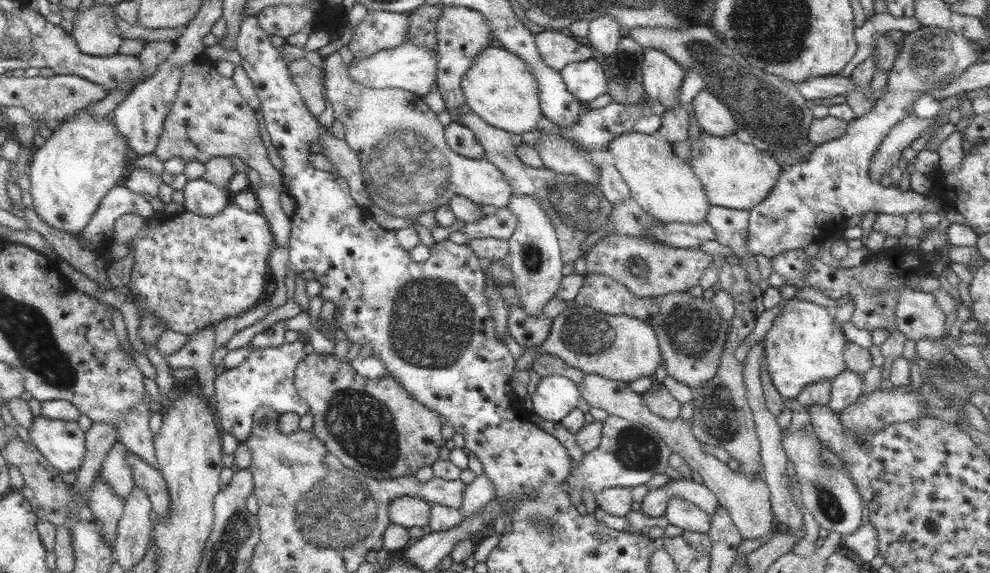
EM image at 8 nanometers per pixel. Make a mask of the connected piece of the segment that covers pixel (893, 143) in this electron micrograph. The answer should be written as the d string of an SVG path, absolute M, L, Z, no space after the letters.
M912 113L903 118L902 122L893 126L874 155L870 165L870 177L875 182L879 182L883 174L888 173L892 167L897 166L897 162L901 158L901 151L909 147L934 122L935 119L921 120Z

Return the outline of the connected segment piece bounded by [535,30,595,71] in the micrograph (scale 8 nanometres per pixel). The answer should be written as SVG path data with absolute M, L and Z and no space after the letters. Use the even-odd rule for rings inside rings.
M544 30L535 35L538 53L542 61L552 69L560 71L570 62L579 62L595 56L589 46L581 45L563 31Z

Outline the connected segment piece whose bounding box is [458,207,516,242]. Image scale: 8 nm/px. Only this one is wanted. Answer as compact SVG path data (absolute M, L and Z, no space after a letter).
M506 207L496 209L493 215L483 215L479 220L464 223L459 232L469 239L493 238L507 241L516 227L516 218Z

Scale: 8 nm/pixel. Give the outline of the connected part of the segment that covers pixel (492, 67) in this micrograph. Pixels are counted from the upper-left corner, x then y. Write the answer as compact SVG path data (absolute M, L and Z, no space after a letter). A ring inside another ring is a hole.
M491 46L479 52L469 70L463 74L461 87L469 110L492 128L521 135L527 132L534 132L537 127L537 121L543 117L537 78L534 78L533 71L522 59L519 59L517 55L511 54L510 51L504 48Z

